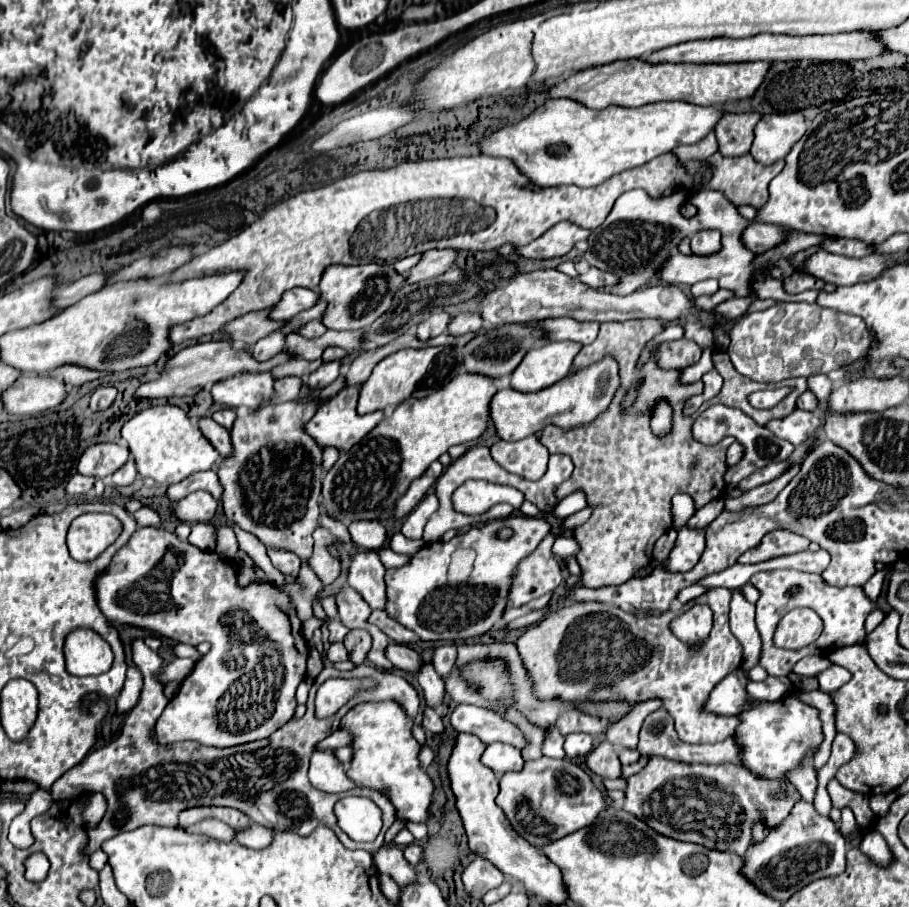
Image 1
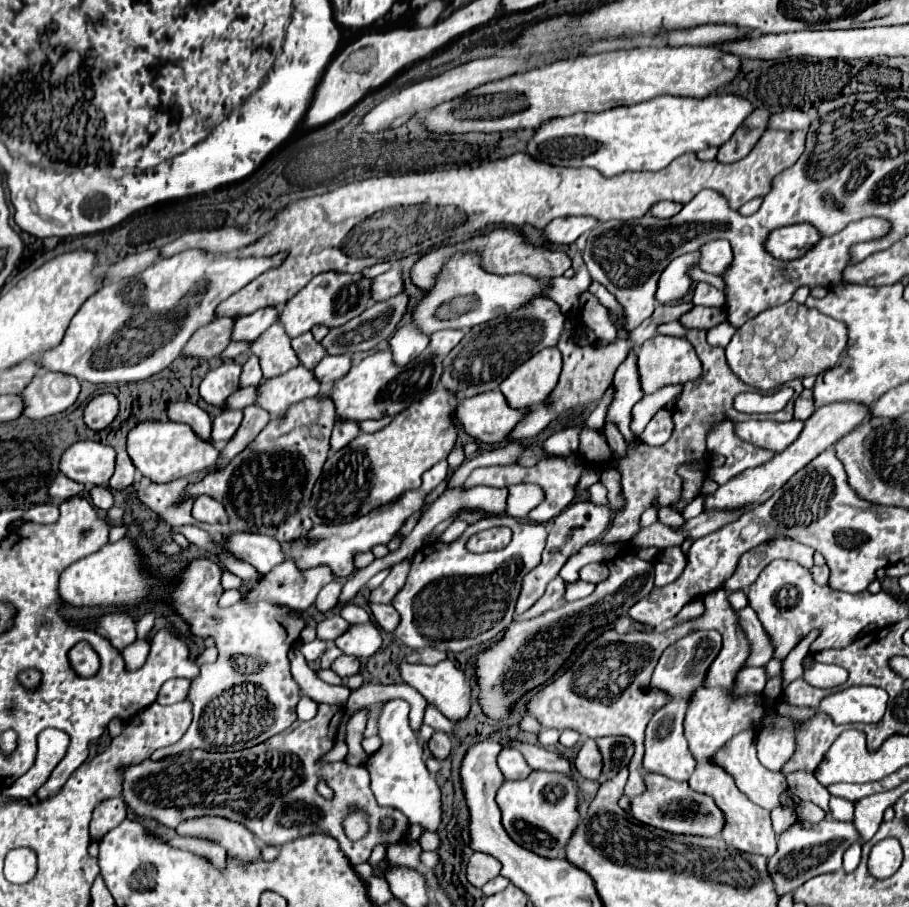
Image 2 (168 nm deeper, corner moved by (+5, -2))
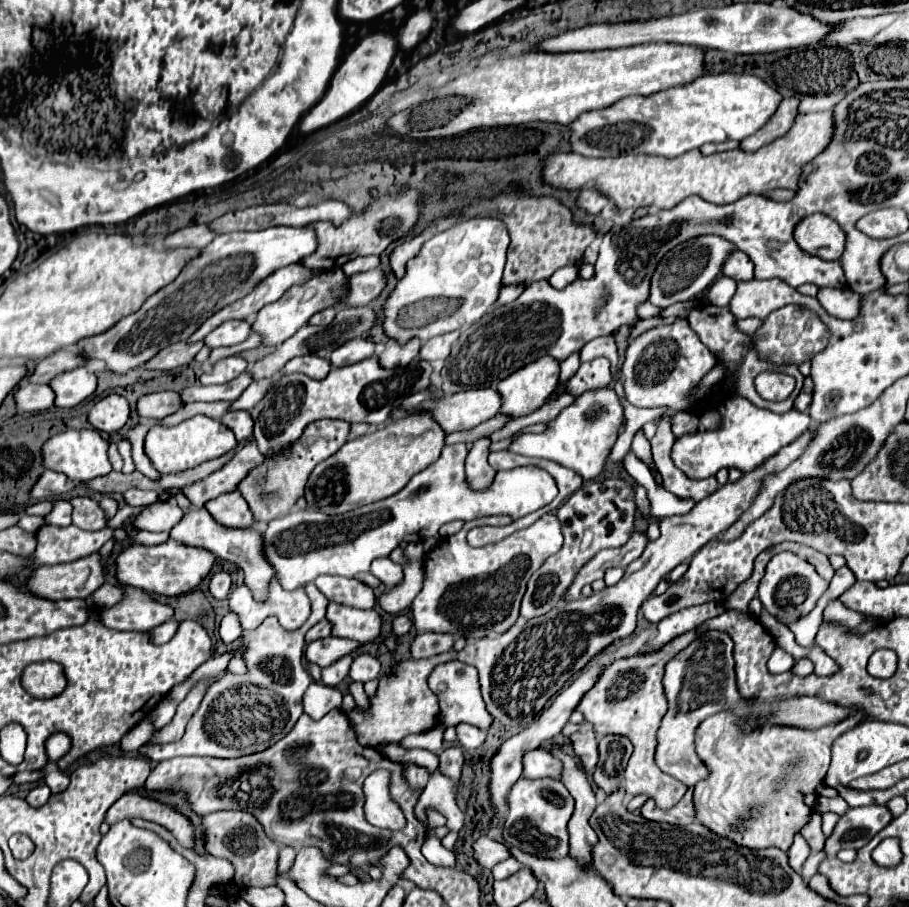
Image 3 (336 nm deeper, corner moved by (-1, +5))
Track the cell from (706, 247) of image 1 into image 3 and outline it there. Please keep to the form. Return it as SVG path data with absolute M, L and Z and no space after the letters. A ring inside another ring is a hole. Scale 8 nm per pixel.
M735 251L727 263L723 265L723 275L735 279L735 281L751 281L753 279L753 263L743 251Z

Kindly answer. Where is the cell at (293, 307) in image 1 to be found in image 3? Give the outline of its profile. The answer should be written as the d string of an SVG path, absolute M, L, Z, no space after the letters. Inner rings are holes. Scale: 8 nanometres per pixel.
M227 321L221 323L217 329L213 329L203 343L213 349L213 347L221 347L221 345L237 345L243 343L251 333L251 323L249 321Z

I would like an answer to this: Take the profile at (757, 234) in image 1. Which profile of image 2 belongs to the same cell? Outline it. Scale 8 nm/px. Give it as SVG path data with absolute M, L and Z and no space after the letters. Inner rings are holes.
M793 224L769 232L765 250L779 260L793 260L803 256L819 240L819 232L807 224Z

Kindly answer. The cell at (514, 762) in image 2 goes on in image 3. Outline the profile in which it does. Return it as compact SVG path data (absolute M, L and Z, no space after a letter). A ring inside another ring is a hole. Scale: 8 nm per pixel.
M535 749L529 751L523 757L523 775L527 779L541 779L541 777L553 777L561 779L561 763L559 759L553 759L553 755L547 749Z

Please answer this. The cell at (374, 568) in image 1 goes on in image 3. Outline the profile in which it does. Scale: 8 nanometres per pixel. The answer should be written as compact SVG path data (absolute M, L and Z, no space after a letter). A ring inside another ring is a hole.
M407 613L393 617L393 633L395 635L403 637L403 635L407 635L411 631L411 627L413 627L413 621L411 621L411 617Z

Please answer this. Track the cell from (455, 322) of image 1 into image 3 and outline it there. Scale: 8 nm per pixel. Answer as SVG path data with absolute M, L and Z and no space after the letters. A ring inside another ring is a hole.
M453 331L453 333L447 333L447 335L439 335L439 337L433 337L429 339L421 351L419 351L419 359L423 361L429 361L435 369L435 375L439 374L440 368L443 368L445 359L449 355L449 349L453 345L453 341L459 337L459 331Z

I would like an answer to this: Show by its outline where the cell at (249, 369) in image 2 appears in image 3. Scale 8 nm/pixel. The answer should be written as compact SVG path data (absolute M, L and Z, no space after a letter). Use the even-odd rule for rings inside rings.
M245 371L227 385L189 385L189 387L181 389L179 395L181 395L183 405L193 403L193 401L205 401L205 403L235 401L249 383L251 383L251 375L249 375L249 371Z

